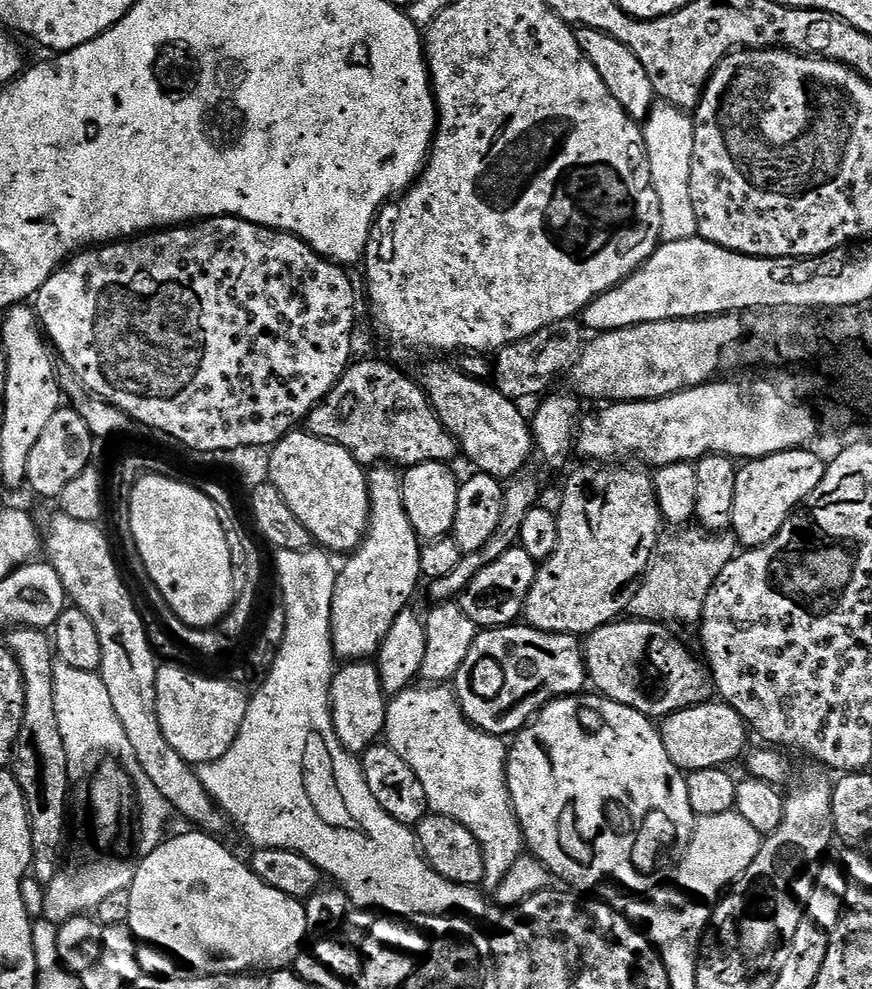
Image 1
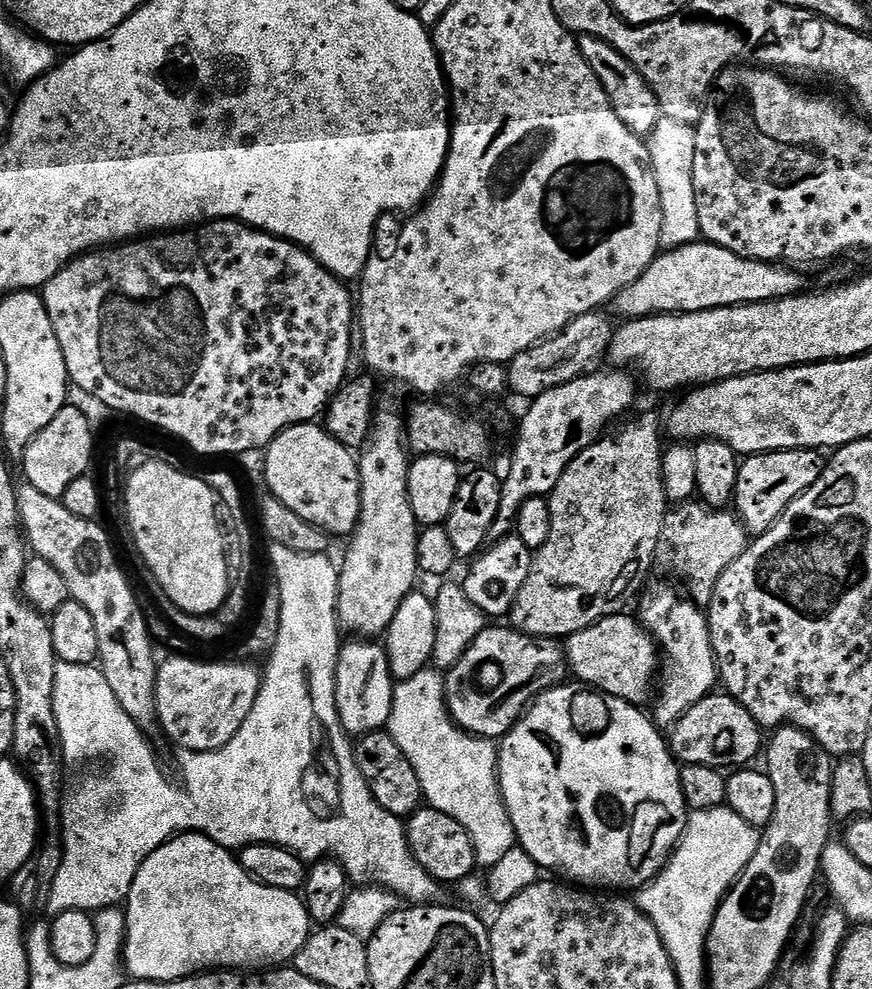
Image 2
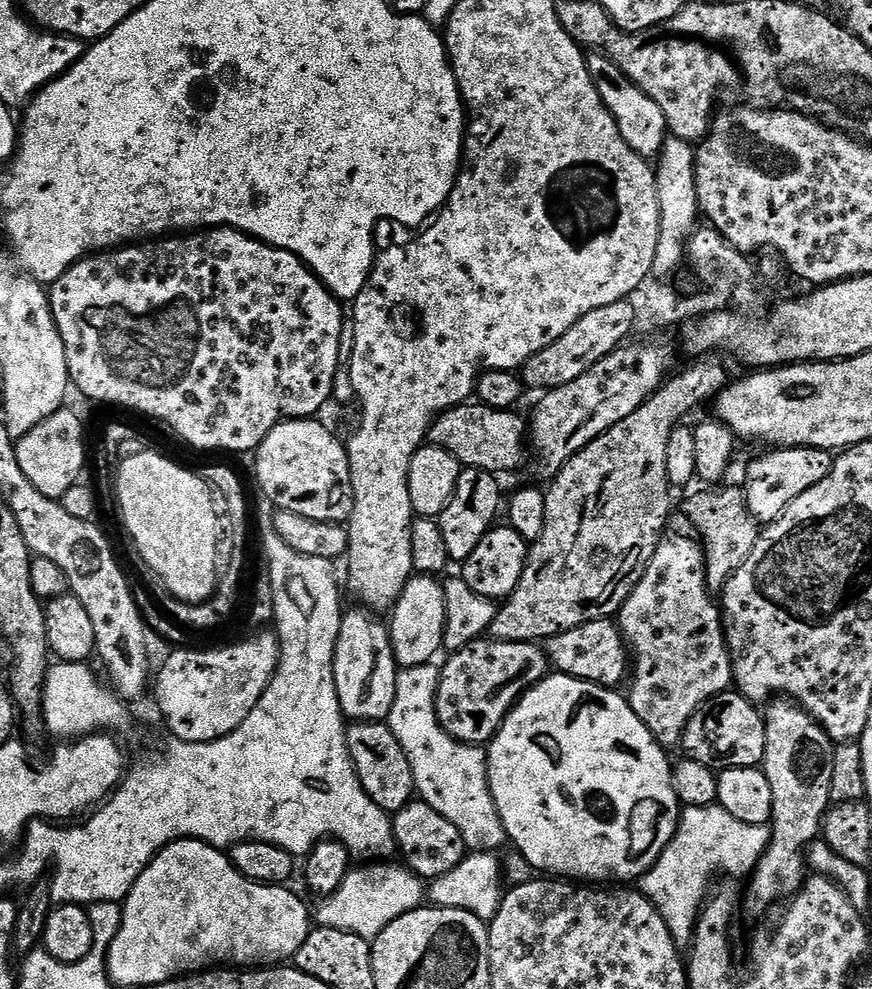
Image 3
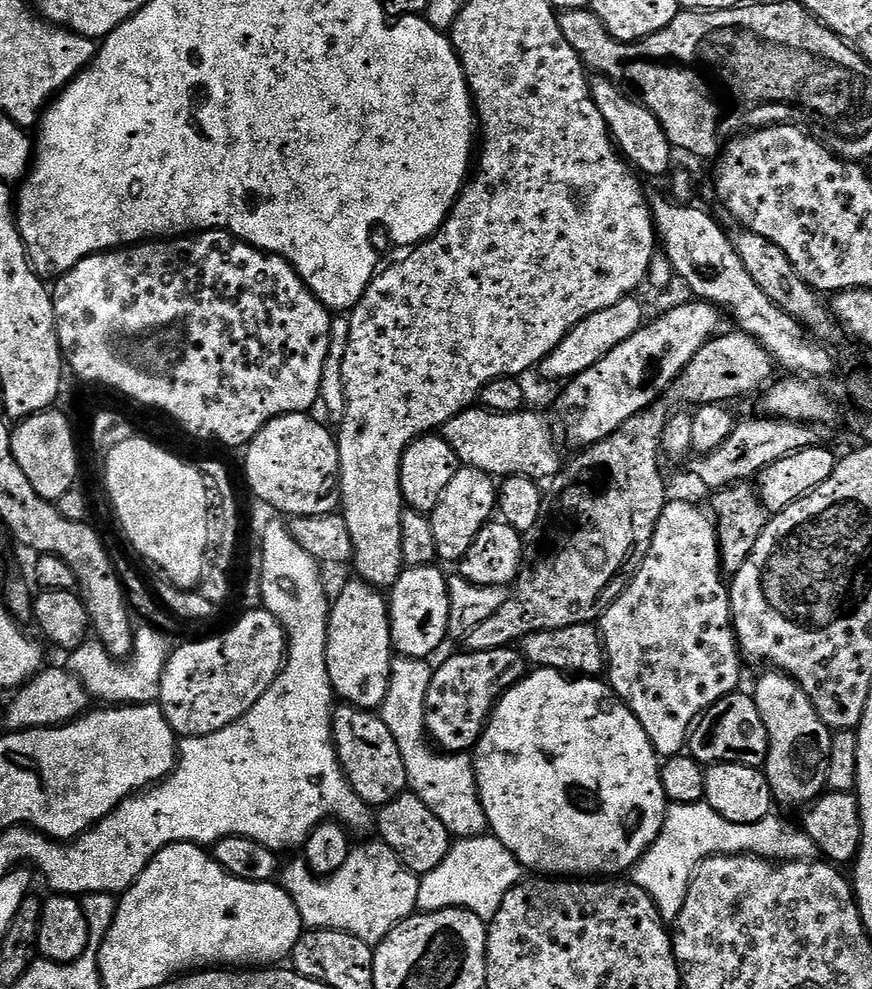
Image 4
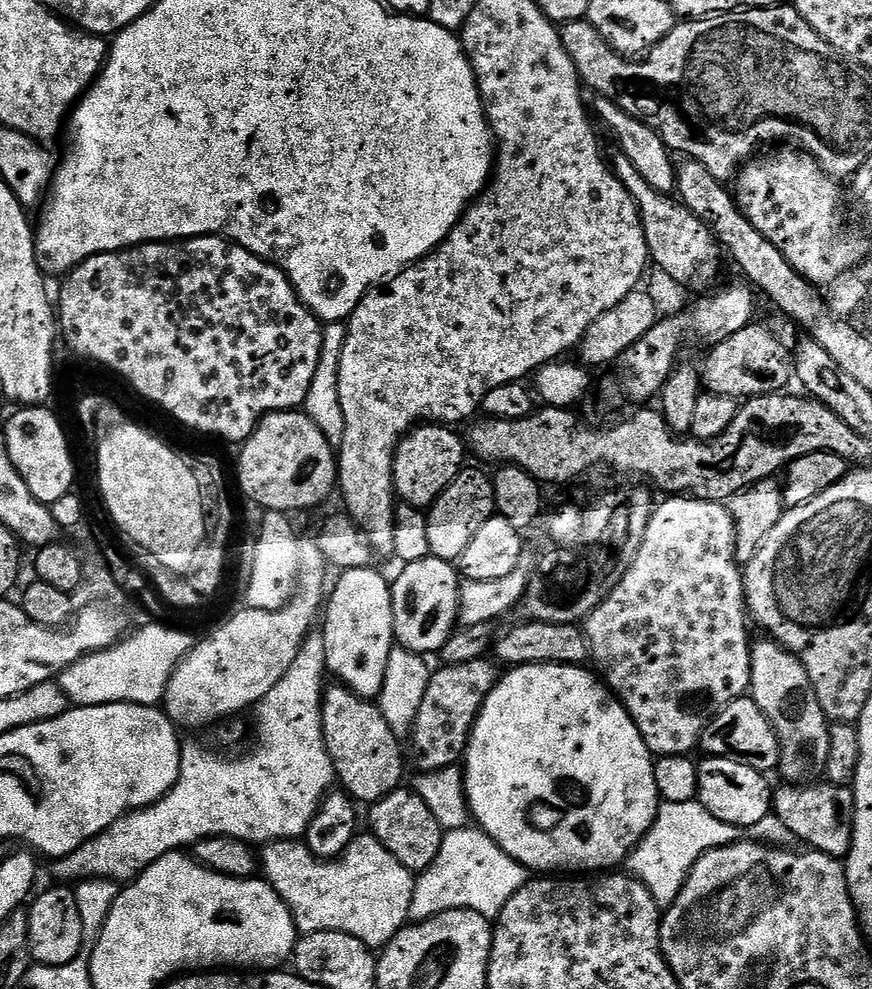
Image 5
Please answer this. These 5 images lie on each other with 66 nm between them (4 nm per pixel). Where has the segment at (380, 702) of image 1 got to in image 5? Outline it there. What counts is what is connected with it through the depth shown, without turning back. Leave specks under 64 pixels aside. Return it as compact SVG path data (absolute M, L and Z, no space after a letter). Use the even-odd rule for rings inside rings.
M375 567L343 569L322 612L328 672L336 675L343 687L370 701L379 697L382 682L386 682L386 662L390 662L390 650L394 647L392 585L389 577L376 571Z

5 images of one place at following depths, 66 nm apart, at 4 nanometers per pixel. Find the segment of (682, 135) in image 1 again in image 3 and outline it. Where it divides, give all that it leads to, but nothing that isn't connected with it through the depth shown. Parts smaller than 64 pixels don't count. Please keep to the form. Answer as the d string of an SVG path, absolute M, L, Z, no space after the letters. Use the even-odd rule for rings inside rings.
M669 138L664 142L664 149L660 151L658 159L654 164L656 173L656 189L658 190L658 202L660 203L660 237L658 238L658 254L654 258L652 267L652 276L661 281L667 281L668 275L683 265L686 260L686 249L692 233L698 227L698 213L700 212L700 203L696 193L696 154L693 145L686 140L677 140Z

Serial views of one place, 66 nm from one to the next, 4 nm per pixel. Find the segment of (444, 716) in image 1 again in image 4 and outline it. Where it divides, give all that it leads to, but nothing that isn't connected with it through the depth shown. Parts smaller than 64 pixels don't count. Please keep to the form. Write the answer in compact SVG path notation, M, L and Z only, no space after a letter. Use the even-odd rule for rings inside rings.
M397 655L392 661L390 690L386 692L386 702L378 714L386 722L390 734L394 734L398 750L402 750L402 762L406 762L406 778L411 792L422 798L434 814L438 814L438 822L442 822L453 837L482 836L489 827L478 794L473 757L462 752L445 754L434 747L428 735L426 694L430 690L433 671L433 665L427 659L415 660Z

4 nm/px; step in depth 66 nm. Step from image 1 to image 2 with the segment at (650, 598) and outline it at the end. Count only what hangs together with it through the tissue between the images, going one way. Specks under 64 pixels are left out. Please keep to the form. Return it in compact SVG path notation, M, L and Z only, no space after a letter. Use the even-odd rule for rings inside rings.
M680 502L669 507L664 516L663 543L672 547L672 564L688 579L687 591L694 603L707 606L712 600L718 578L749 546L750 534L735 511L710 508L703 502Z

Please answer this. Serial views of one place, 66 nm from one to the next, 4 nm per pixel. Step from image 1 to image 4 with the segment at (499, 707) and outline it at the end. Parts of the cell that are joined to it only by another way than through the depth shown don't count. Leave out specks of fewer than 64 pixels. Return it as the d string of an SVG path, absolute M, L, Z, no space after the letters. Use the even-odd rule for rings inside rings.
M515 647L481 652L460 650L445 664L436 664L430 690L426 694L428 735L445 753L471 753L492 716L492 709L517 682L523 680L530 665Z

